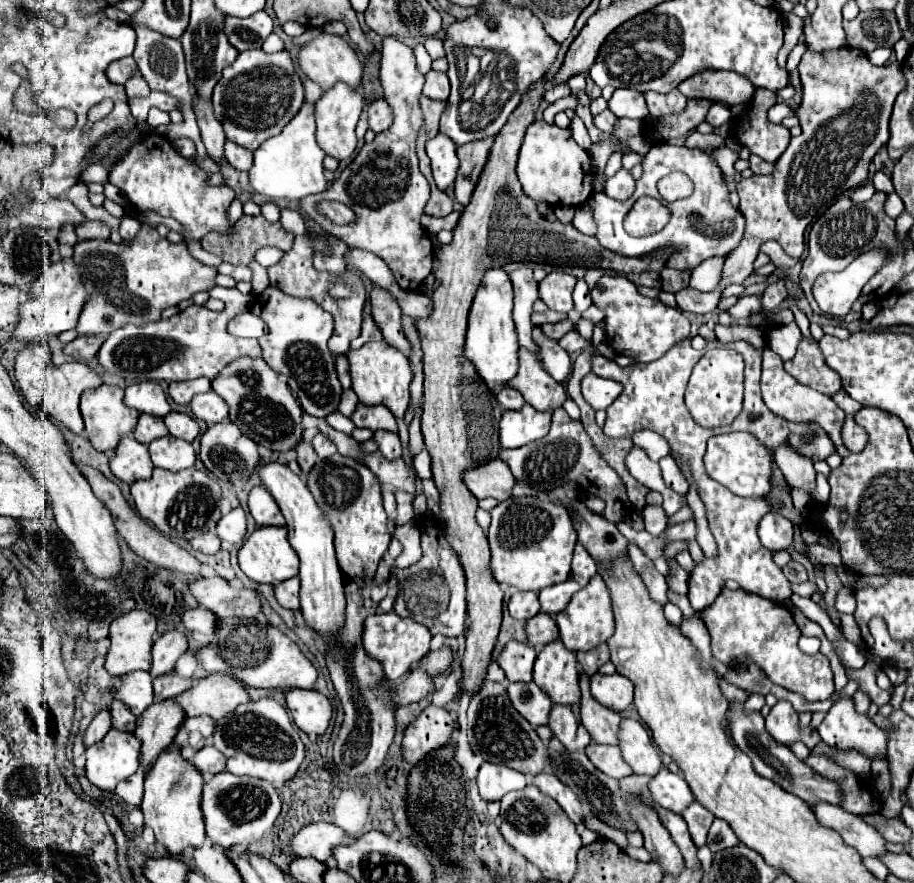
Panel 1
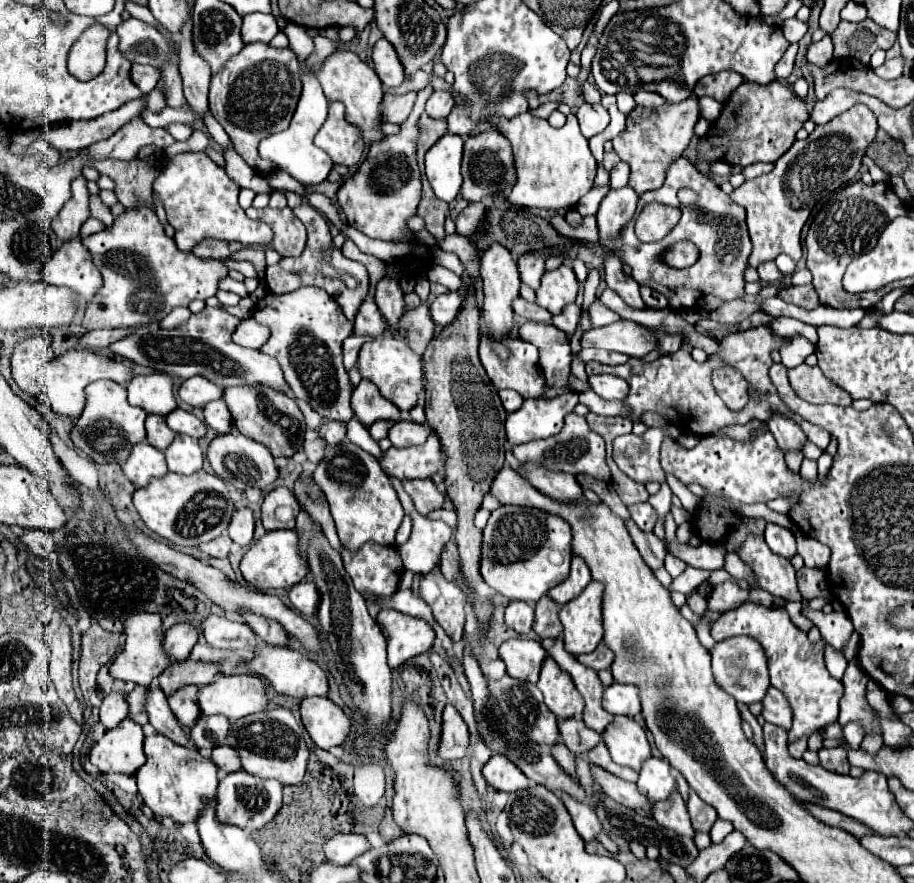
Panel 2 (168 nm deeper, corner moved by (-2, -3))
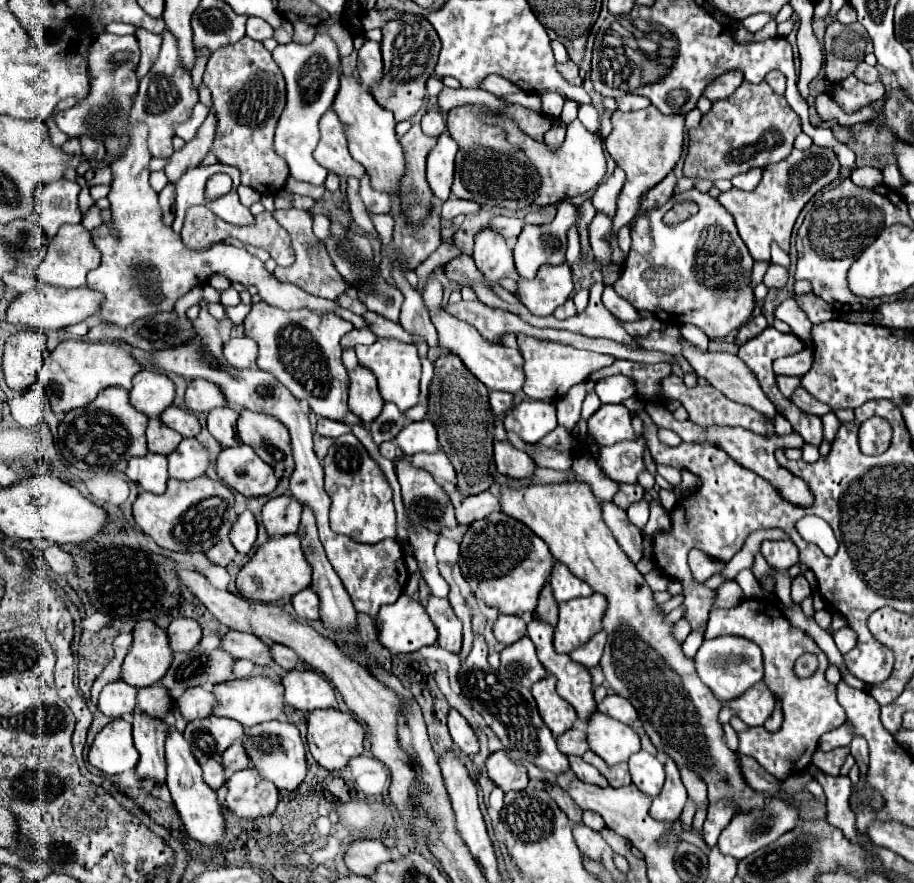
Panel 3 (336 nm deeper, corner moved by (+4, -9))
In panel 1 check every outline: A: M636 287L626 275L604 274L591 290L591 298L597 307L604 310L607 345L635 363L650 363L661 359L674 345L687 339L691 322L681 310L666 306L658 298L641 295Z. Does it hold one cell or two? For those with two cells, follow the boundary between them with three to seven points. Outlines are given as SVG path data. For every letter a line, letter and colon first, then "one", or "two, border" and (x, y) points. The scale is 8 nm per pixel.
A: one

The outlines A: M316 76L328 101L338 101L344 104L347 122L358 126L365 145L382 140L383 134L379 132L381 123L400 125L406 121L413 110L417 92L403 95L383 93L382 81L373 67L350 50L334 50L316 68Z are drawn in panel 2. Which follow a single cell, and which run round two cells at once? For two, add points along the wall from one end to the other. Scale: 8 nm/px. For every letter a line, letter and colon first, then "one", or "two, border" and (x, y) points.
A: two, border (384, 93), (380, 103), (381, 122)

